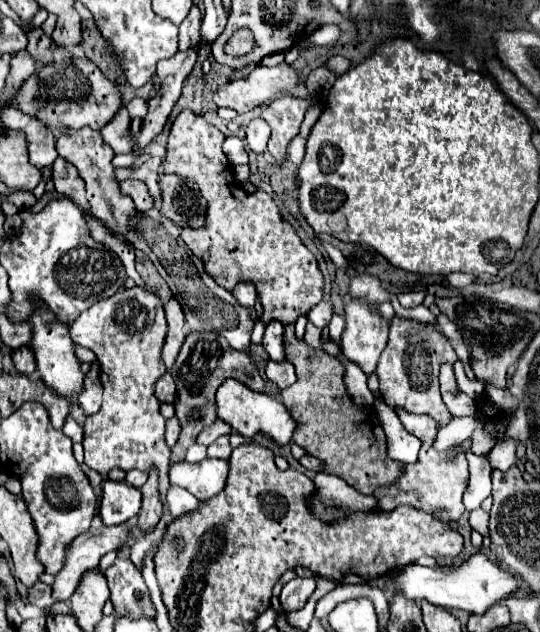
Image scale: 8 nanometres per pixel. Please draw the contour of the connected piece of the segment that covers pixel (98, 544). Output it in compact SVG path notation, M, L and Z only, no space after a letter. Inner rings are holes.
M127 524L101 528L91 526L87 532L77 536L65 550L63 568L55 574L53 600L65 602L77 588L83 572L93 570L107 552L123 548L127 538L129 538Z

